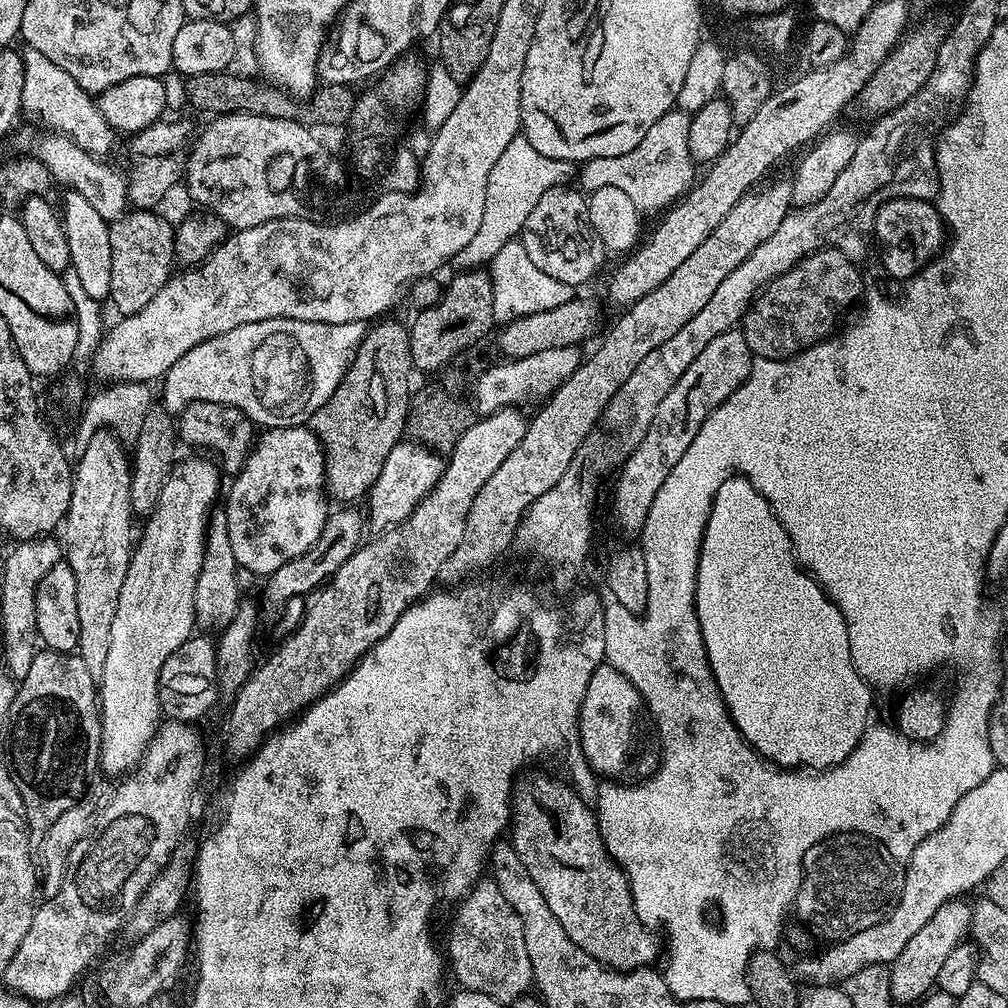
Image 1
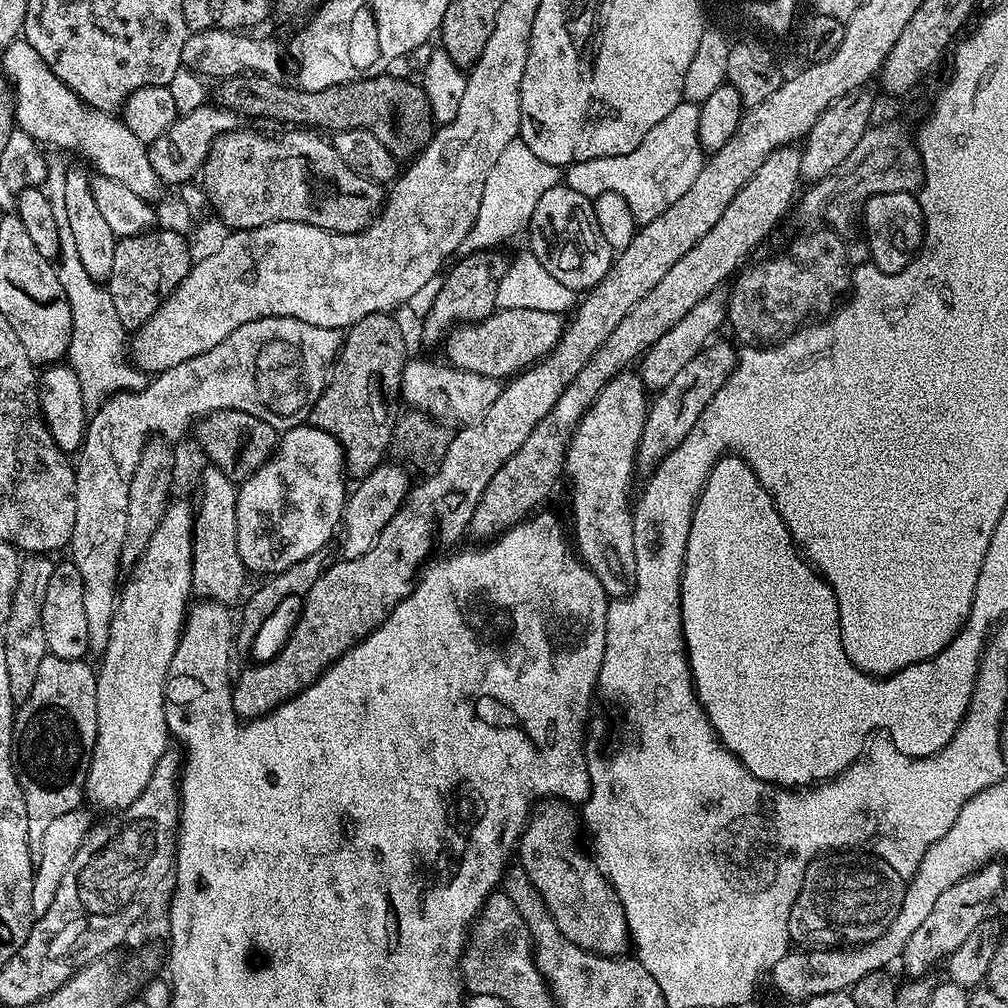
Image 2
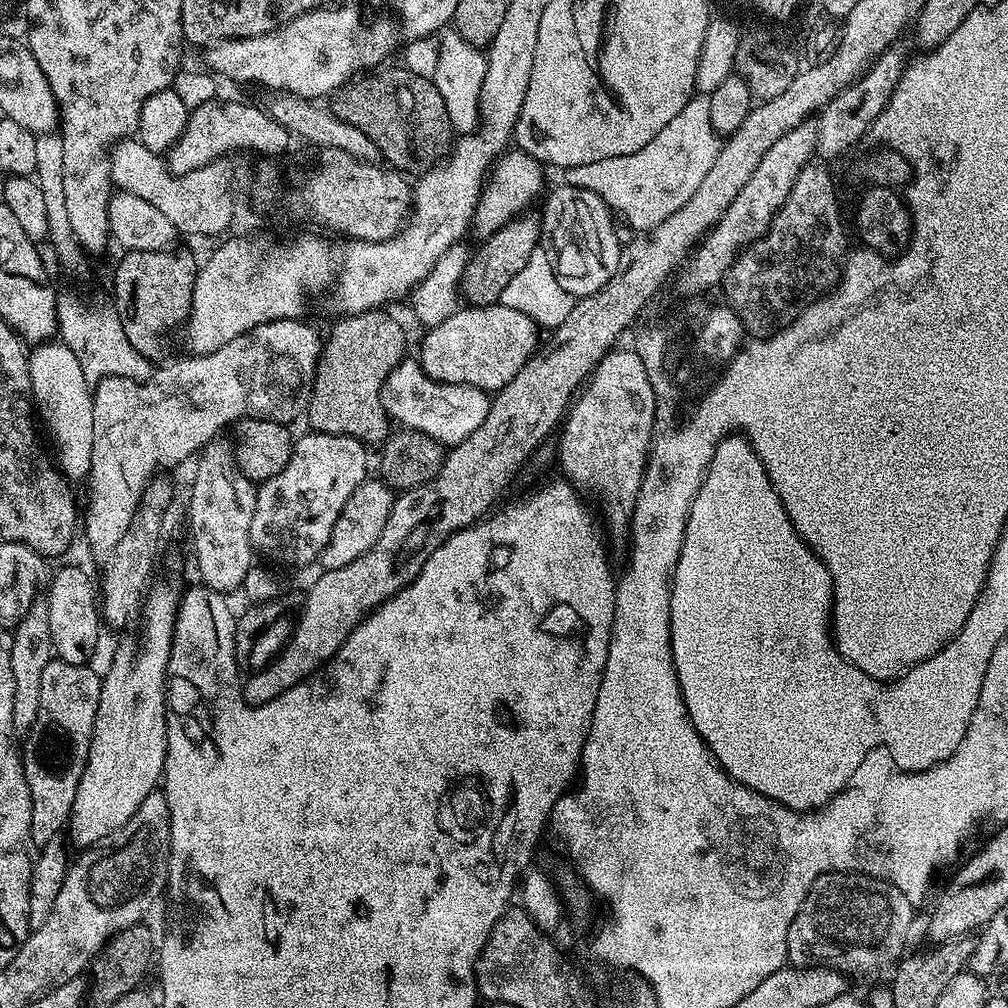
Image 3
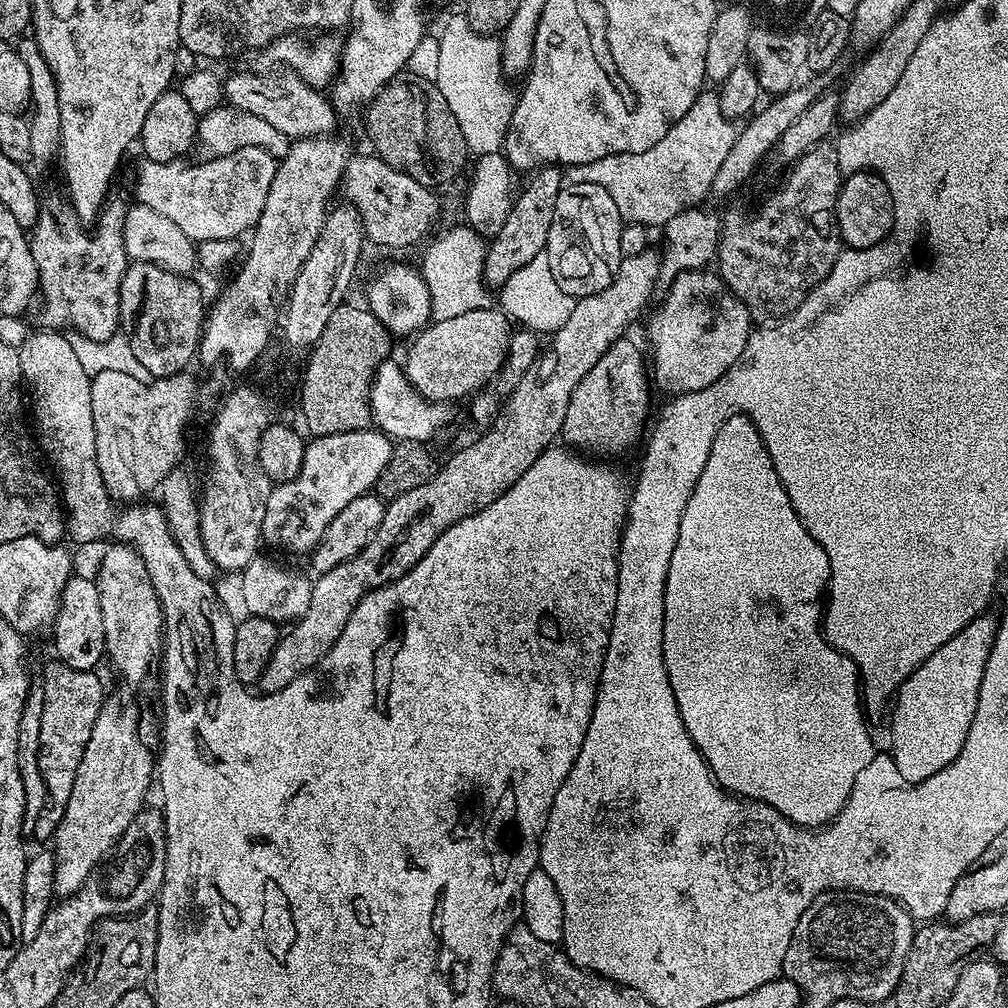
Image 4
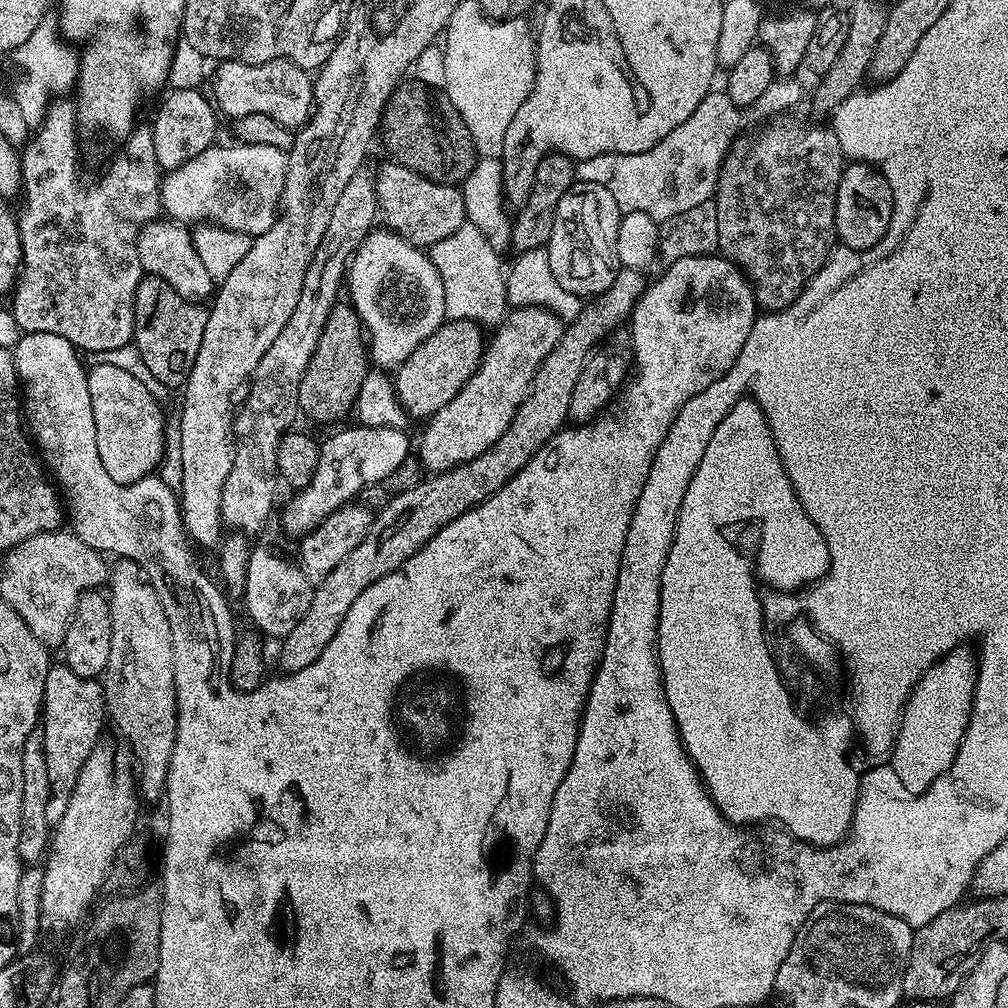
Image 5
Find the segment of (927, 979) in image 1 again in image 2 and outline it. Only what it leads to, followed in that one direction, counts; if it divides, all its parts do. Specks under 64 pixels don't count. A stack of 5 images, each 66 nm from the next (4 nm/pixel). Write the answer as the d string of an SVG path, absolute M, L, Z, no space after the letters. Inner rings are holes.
M989 862L982 868L971 872L969 876L963 876L954 886L942 890L938 902L930 910L930 915L922 921L922 926L910 934L910 938L904 947L902 965L908 971L907 975L912 978L924 978L929 975L928 971L936 963L954 954L966 938L973 934L974 930L989 915L988 907L994 904L1002 890L1002 882L1006 878L1006 872L1000 862Z

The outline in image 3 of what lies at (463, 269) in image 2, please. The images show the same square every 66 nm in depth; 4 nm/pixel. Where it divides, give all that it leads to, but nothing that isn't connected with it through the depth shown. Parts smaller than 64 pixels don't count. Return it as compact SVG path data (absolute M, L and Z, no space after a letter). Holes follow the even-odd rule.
M532 210L525 211L519 218L499 228L493 236L483 237L481 244L484 245L471 253L459 286L459 295L469 305L481 308L500 303L500 295L502 290L506 290L510 278L514 278L514 274L518 274L518 270L530 262L530 254L538 251L539 244L536 243L542 240L542 220L534 213Z

